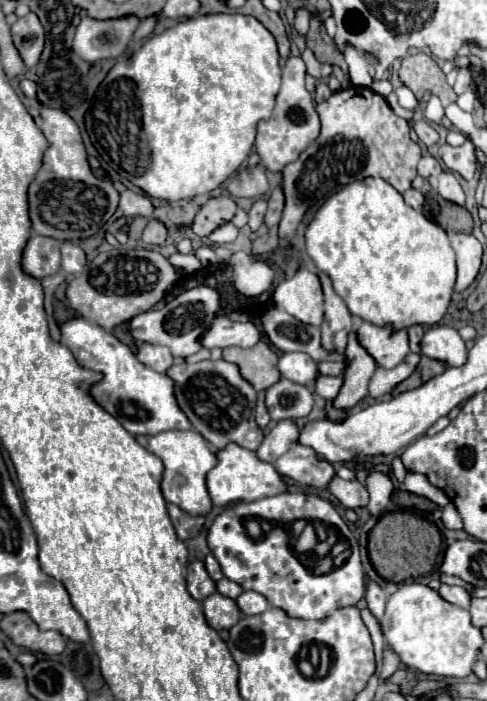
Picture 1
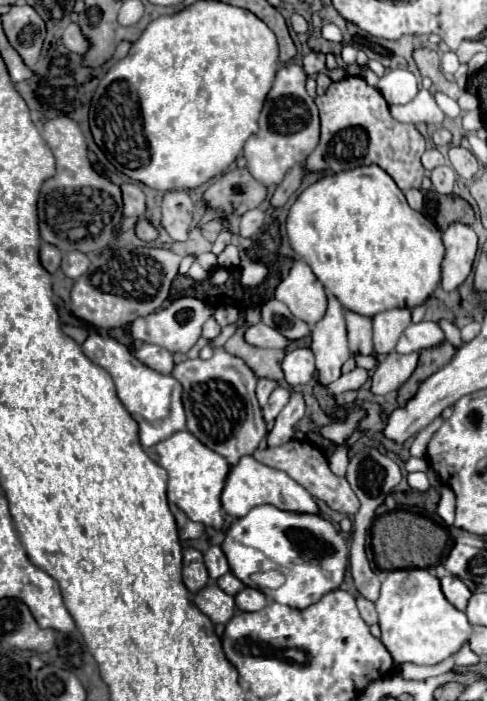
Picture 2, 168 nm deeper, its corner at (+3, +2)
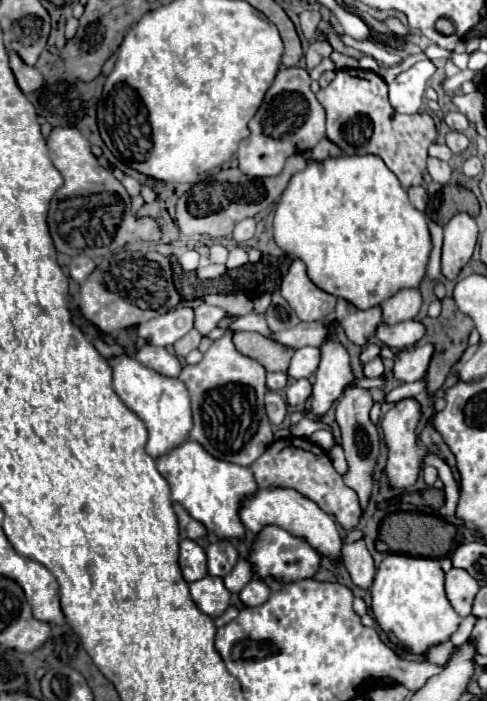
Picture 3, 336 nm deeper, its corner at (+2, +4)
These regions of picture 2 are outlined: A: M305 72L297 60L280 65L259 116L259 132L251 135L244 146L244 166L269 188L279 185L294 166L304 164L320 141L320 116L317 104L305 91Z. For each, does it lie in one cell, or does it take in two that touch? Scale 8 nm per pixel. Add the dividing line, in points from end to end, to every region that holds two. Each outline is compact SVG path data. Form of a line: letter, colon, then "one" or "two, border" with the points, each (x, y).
A: one

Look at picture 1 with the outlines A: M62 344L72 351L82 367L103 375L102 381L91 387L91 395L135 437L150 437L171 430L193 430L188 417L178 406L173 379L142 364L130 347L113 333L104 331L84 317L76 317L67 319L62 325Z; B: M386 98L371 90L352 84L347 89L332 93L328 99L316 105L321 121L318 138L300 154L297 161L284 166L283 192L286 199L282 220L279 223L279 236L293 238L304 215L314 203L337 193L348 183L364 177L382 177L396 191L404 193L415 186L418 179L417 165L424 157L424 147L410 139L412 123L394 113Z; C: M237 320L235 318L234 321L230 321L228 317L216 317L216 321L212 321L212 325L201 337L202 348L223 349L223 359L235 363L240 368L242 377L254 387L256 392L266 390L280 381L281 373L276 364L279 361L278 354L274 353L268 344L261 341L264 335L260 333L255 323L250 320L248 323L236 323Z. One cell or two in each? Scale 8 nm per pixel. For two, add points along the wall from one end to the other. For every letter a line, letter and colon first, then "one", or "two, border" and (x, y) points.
A: one
B: one
C: two, border (260, 341), (248, 347), (235, 345), (228, 346), (223, 350)

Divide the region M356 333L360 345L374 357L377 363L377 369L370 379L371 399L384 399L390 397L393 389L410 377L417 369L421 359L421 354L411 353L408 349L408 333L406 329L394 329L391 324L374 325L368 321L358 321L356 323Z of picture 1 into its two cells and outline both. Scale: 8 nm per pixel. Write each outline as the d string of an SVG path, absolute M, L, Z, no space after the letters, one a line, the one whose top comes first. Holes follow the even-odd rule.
M361 320L356 323L355 330L360 345L374 357L377 366L391 369L411 353L406 329L394 329L391 324L381 326Z
M410 353L405 357L402 363L391 369L385 369L377 366L376 372L370 379L370 395L371 399L384 399L390 397L393 389L410 377L417 369L417 365L421 359L421 354Z

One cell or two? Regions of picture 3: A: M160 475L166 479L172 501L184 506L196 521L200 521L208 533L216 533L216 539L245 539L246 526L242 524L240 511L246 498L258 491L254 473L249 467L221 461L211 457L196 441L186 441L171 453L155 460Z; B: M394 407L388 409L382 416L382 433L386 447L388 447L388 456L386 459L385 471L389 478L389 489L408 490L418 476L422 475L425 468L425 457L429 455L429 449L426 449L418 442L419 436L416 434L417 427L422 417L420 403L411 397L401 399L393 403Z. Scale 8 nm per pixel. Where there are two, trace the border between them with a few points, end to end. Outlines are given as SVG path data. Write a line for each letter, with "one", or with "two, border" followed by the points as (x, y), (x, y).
A: one
B: one

